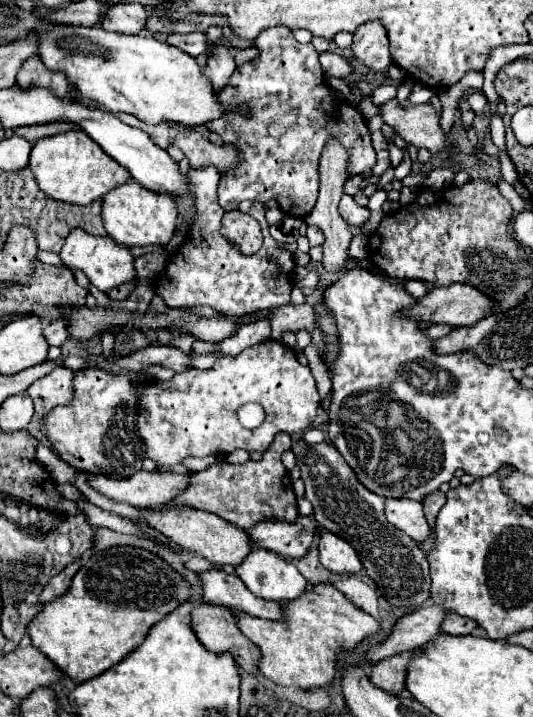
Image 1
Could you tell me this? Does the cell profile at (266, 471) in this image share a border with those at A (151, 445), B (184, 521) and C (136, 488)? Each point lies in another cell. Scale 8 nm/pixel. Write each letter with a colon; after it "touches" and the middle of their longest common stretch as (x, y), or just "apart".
A: touches (275, 436)
B: touches (207, 512)
C: touches (180, 493)

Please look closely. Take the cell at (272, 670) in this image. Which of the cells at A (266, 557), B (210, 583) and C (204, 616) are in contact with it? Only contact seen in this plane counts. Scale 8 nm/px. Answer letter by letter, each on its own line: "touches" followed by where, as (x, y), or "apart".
A: touches (297, 596)
B: touches (262, 617)
C: touches (250, 640)

